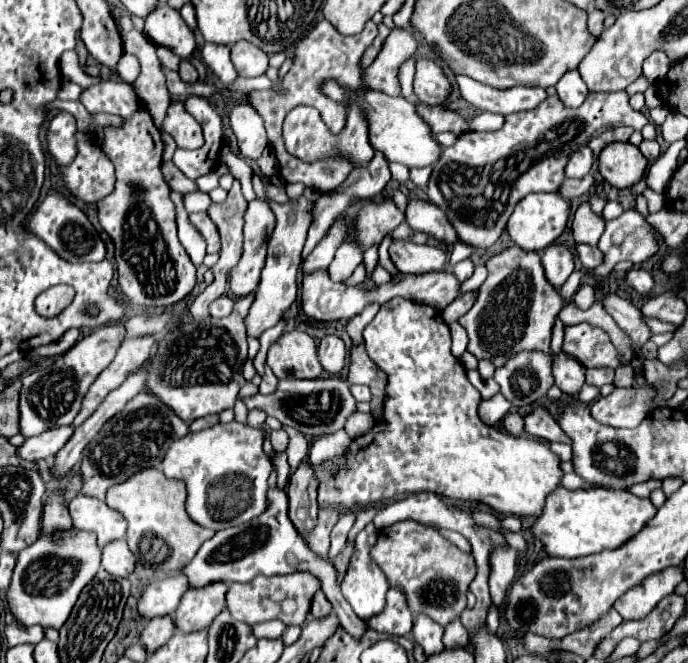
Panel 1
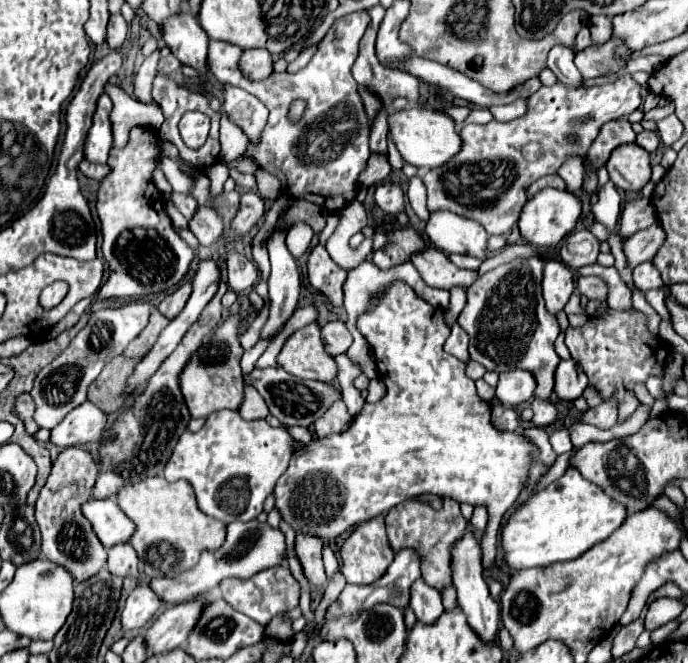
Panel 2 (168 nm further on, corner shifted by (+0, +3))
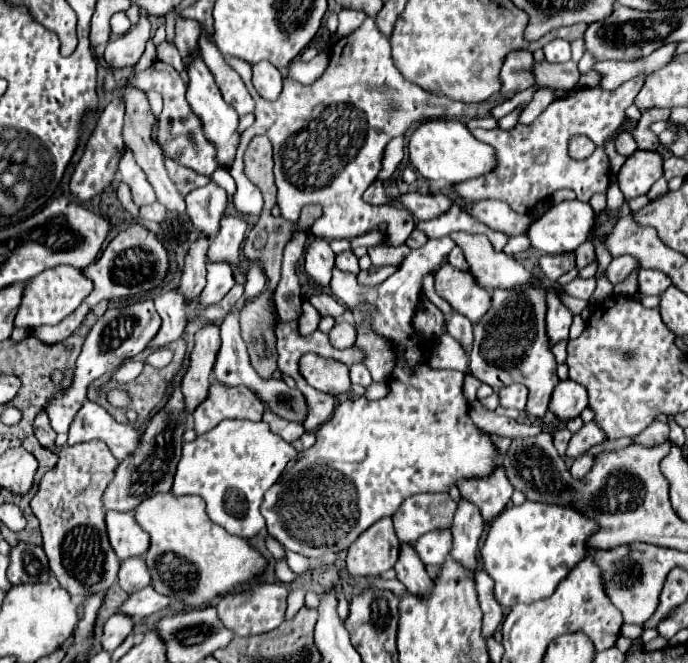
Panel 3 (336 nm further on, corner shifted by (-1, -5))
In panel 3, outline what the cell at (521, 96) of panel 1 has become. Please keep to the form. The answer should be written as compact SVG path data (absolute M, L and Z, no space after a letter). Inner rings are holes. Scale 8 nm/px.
M365 19L363 25L359 29L355 29L351 35L339 39L329 53L329 67L325 69L325 73L311 85L303 85L297 83L293 79L283 79L283 91L279 95L277 101L265 101L255 87L251 85L251 73L245 69L247 61L243 59L235 59L235 57L225 57L227 65L231 65L233 71L239 71L243 83L247 85L251 97L255 99L257 107L255 107L255 123L241 135L239 147L237 147L237 155L235 161L229 169L231 177L237 183L237 193L233 195L233 203L235 209L241 215L259 215L261 207L263 207L263 199L261 199L261 191L243 175L243 153L251 141L251 137L255 135L267 135L271 145L273 145L273 159L275 159L275 185L277 185L277 205L281 209L281 215L287 221L297 221L299 211L305 205L321 205L323 215L315 221L315 225L311 227L311 233L315 237L325 237L327 241L331 239L353 239L357 235L363 235L367 231L371 231L373 227L379 225L391 225L393 231L403 231L399 243L403 243L409 233L411 233L411 215L407 209L401 207L391 207L391 209L381 209L381 207L373 207L369 203L363 201L363 191L377 179L377 173L381 171L381 157L383 157L383 149L389 143L391 137L403 135L413 123L429 119L429 117L485 117L491 113L493 107L497 107L499 103L511 99L517 91L525 91L529 87L535 85L535 61L533 55L527 51L519 51L519 53L511 53L511 57L507 57L507 61L503 63L501 73L509 73L509 87L505 85L495 97L491 97L491 101L483 101L483 103L459 103L453 101L449 97L437 97L433 93L427 93L423 87L407 81L401 71L397 69L393 57L391 57L391 45L389 39L383 37L375 25L373 19Z

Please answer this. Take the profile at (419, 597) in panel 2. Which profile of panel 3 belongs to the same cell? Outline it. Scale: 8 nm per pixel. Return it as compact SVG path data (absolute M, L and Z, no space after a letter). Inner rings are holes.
M403 545L399 561L395 563L397 579L407 587L409 593L415 593L421 599L429 599L433 591L433 581L425 571L425 565L415 557L413 545Z

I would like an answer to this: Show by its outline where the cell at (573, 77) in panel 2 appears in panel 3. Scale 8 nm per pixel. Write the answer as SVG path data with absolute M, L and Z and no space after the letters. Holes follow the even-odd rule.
M551 41L543 47L545 51L545 59L549 63L567 63L571 61L571 49L567 41Z

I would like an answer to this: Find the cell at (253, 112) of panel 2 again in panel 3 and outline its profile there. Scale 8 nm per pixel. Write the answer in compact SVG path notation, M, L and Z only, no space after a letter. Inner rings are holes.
M201 29L199 53L201 53L203 61L207 63L207 67L211 69L211 73L215 75L215 81L221 89L223 99L237 111L237 115L243 117L247 113L253 113L255 111L255 101L251 99L251 95L249 95L247 87L243 85L241 77L225 63L219 49L215 49L215 43L207 37L207 29Z

